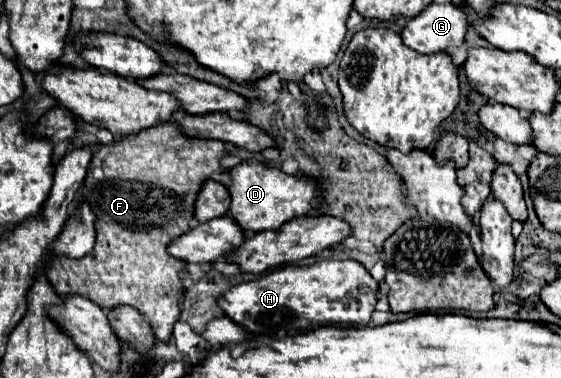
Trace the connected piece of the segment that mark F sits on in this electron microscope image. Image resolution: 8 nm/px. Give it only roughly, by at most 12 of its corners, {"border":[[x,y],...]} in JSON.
{"border":[[178,122],[98,146],[80,196],[94,250],[52,258],[60,296],[134,306],[160,342],[186,262],[168,252],[226,172]]}

